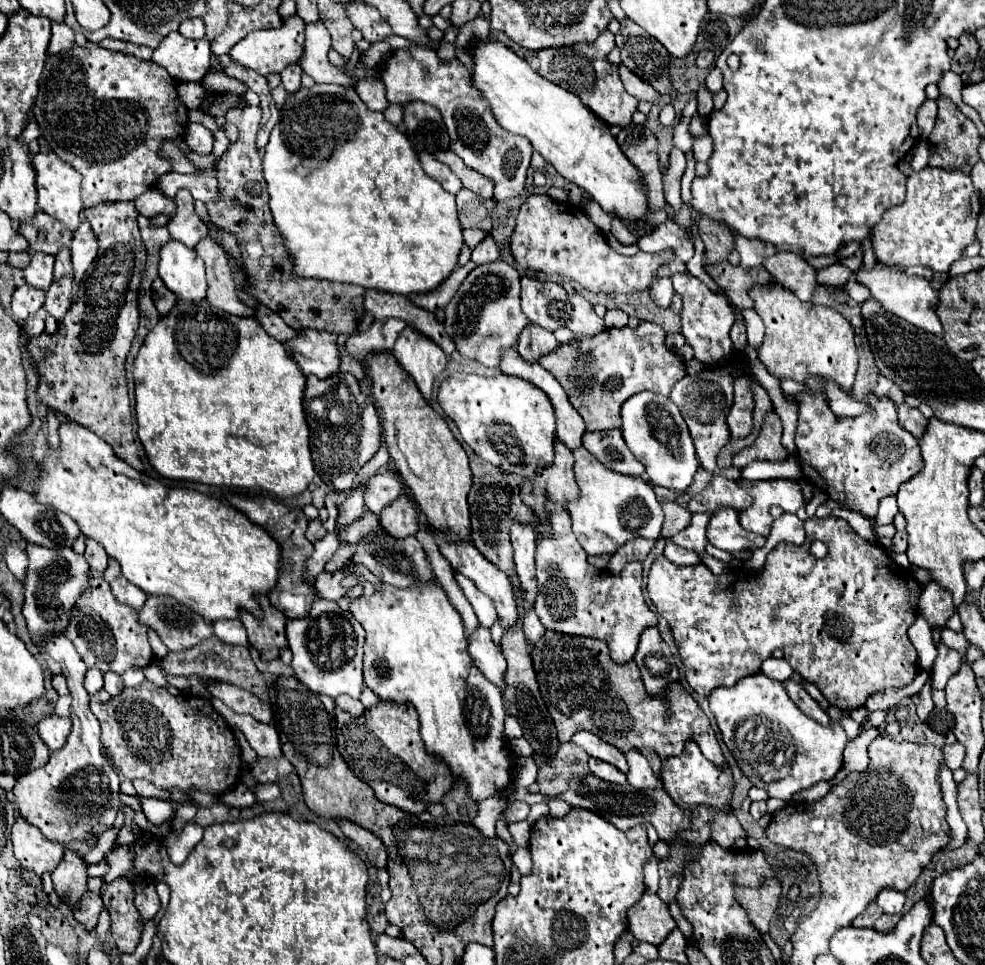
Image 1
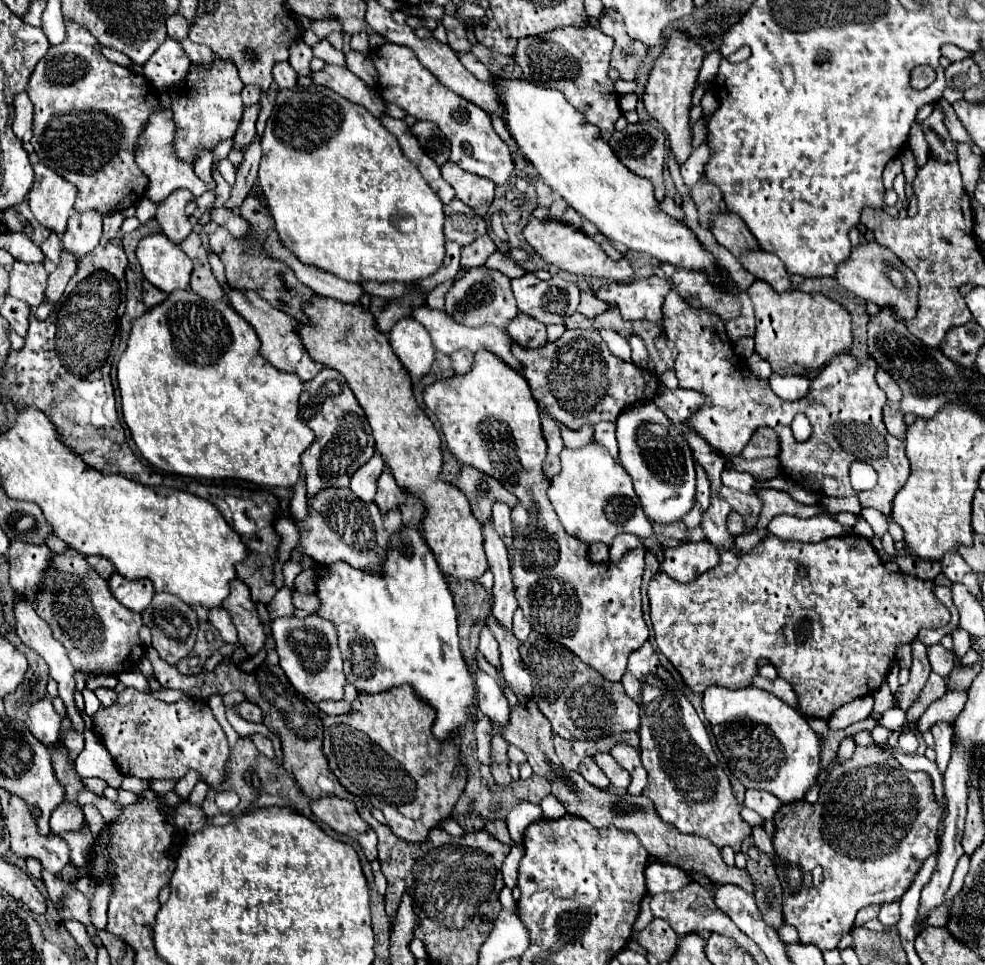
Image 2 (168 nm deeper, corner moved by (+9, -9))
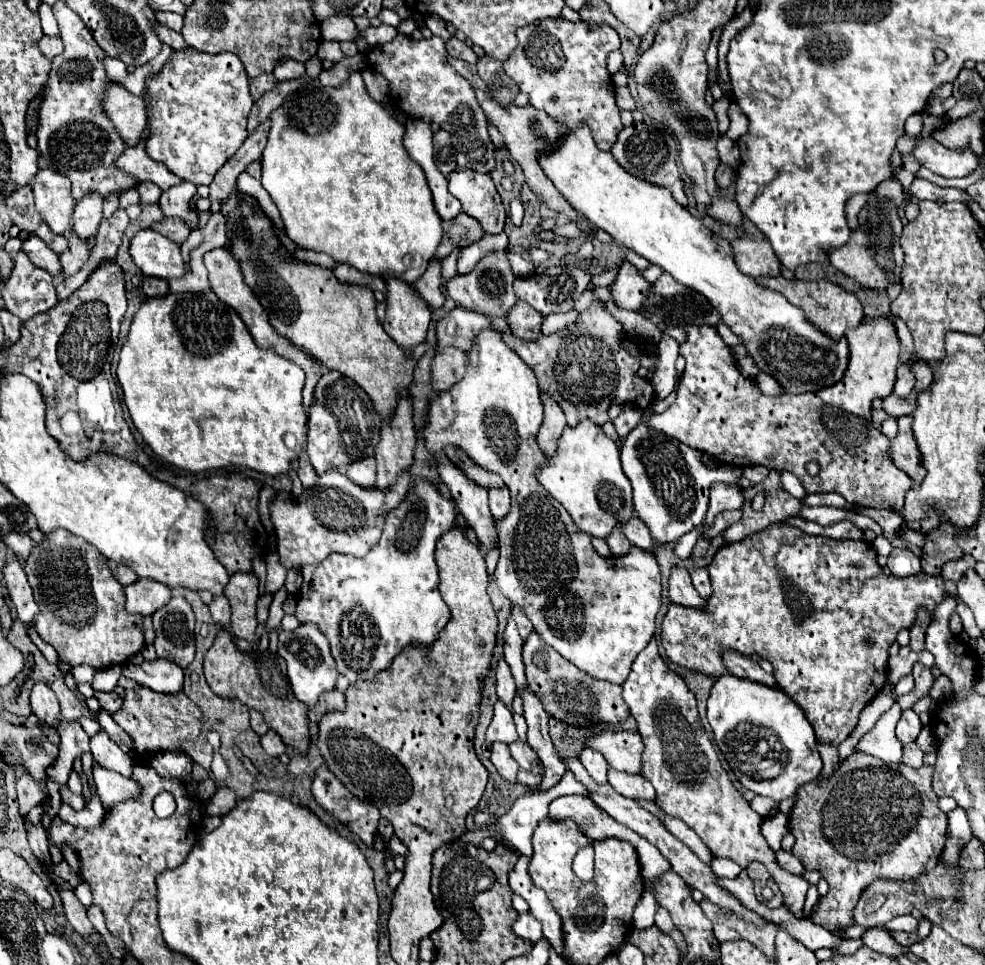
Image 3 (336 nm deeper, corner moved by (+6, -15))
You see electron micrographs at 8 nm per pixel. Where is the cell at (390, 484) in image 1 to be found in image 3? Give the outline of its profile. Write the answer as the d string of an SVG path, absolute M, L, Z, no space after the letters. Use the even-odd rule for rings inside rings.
M360 459L360 463L352 463L352 467L346 469L346 475L360 487L374 487L376 463L374 459Z

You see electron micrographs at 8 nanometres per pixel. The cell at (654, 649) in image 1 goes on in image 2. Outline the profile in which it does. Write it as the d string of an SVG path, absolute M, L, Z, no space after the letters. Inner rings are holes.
M649 641L629 655L629 665L621 683L625 693L643 707L639 727L641 763L649 777L643 795L649 797L657 805L659 815L681 829L681 833L705 837L719 849L727 845L739 851L741 841L751 835L751 827L739 817L741 805L735 801L729 779L719 767L703 721L687 697L675 693L677 683L659 663Z

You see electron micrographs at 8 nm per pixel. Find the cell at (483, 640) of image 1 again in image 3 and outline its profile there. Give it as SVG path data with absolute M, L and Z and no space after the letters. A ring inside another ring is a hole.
M496 701L496 705L494 705L494 717L492 717L492 723L486 729L486 739L490 743L500 741L500 743L506 743L506 745L510 745L518 739L514 719L512 719L510 711L504 707L504 703L500 703L500 701Z

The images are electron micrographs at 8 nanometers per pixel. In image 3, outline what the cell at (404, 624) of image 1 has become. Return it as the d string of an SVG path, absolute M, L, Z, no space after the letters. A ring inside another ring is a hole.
M414 479L398 507L386 513L382 537L368 555L356 559L332 553L318 565L302 567L304 583L294 615L300 623L312 623L326 635L336 669L350 683L374 679L406 645L428 647L444 629L450 611L438 591L434 549L436 541L454 527L480 547L476 531L460 521L454 499L444 497L430 479Z

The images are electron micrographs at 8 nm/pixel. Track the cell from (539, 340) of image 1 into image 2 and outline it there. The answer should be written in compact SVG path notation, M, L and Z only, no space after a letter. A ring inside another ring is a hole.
M519 313L507 329L509 337L513 343L521 345L523 349L541 349L541 345L547 343L547 333L545 333L545 325L541 325L539 321L535 321L529 315Z

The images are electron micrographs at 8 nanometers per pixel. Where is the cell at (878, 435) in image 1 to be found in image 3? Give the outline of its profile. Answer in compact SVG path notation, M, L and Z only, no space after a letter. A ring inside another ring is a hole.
M874 317L862 319L860 327L852 327L846 339L850 343L850 365L844 379L832 387L820 389L816 393L804 395L774 395L766 397L754 383L754 379L746 379L740 369L738 361L734 359L730 347L722 341L716 327L708 325L690 325L686 327L688 339L680 345L680 355L686 359L686 371L680 377L676 389L676 401L662 413L650 417L650 427L660 431L688 447L704 451L716 457L720 463L726 465L764 465L776 471L790 471L794 473L808 493L840 493L848 503L860 507L876 507L888 511L902 511L904 495L912 487L912 479L900 471L888 451L890 441L872 425L870 405L876 397L886 397L892 393L896 383L896 365L900 361L900 339L896 335L896 327L890 317ZM818 461L820 473L810 477L806 473L806 463Z

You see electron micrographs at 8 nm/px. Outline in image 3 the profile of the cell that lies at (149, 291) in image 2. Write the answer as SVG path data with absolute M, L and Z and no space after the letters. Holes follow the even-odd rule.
M144 277L142 289L144 289L144 293L148 297L164 297L168 293L168 283L164 283L164 279L148 279L148 277Z

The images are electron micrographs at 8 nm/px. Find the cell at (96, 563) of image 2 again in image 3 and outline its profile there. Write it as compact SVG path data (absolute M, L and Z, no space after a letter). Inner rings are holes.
M108 561L108 565L110 565L110 569L112 569L112 573L114 573L114 577L126 587L126 585L132 585L132 583L136 583L136 579L138 579L138 575L130 569L130 567L124 567L124 565L120 565L120 563L116 563L116 561Z

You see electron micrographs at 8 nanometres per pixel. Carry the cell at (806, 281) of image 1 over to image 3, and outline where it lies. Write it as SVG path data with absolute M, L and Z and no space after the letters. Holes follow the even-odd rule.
M748 237L732 241L734 261L738 269L746 275L780 275L780 261L768 243L768 239L754 241Z

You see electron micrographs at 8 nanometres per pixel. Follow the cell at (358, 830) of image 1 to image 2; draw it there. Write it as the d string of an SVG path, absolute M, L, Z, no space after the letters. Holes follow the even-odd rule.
M323 797L311 803L311 811L317 815L317 819L327 823L339 835L347 835L355 839L361 845L367 861L377 859L377 835L359 817L351 801L343 801L337 797Z

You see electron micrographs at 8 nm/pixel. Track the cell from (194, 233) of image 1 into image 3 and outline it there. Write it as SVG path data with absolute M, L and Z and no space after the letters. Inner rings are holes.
M180 183L176 187L170 187L168 191L162 191L160 207L162 207L162 211L164 211L166 217L178 215L188 225L196 227L198 225L198 217L190 211L190 199L194 195L196 195L196 185L192 185L192 183Z

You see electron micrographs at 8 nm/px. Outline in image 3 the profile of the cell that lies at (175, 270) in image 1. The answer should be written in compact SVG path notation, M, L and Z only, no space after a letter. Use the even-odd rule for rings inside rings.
M140 229L132 237L130 257L148 277L160 277L170 281L182 277L186 271L180 247L152 229Z

